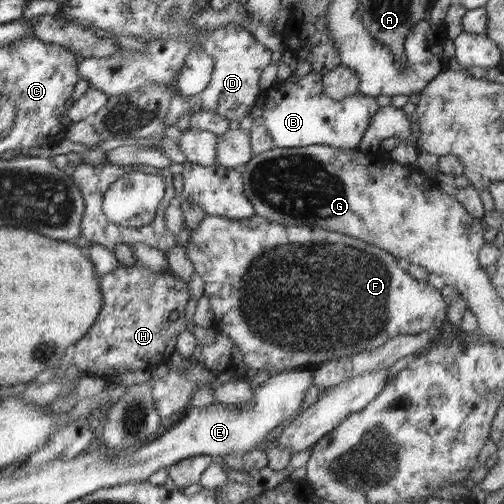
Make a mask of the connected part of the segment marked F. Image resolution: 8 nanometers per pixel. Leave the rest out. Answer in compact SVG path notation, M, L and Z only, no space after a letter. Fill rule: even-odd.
M257 215L244 220L206 216L196 229L186 234L184 239L186 253L193 262L195 272L204 281L204 294L209 297L213 312L213 326L231 337L232 343L244 356L245 363L255 370L256 373L259 370L260 372L264 370L264 372L272 375L273 373L290 369L318 368L326 361L360 354L364 350L375 350L378 346L385 344L389 338L400 334L415 335L419 332L434 330L447 320L446 303L444 303L440 290L430 286L428 281L416 280L414 276L411 276L404 268L398 265L397 258L392 256L392 254L338 232L318 230L318 228L308 228L308 226L289 225L286 227Z

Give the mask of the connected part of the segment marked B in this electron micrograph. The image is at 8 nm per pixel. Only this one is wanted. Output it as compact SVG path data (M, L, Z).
M311 71L305 76L290 75L262 90L251 110L256 125L265 126L278 148L328 145L342 150L355 149L372 117L379 111L376 98L360 94L334 100L323 91L323 75Z

